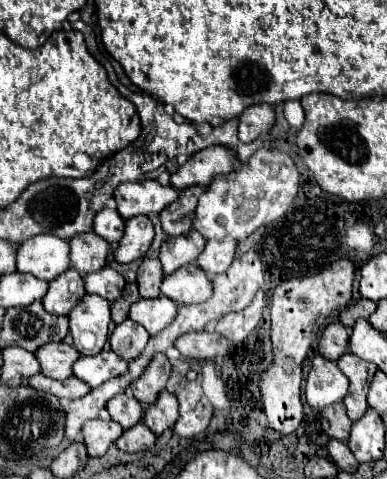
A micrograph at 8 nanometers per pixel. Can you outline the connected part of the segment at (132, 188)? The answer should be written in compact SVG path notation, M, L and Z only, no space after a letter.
M142 180L118 184L114 198L118 204L118 214L122 220L128 220L138 214L158 214L166 208L166 204L178 198L178 192L172 186L162 186L158 180Z

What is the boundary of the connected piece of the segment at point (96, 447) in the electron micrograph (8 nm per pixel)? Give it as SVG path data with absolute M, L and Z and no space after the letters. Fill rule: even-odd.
M96 418L96 420L88 420L82 426L82 436L84 436L84 446L88 450L88 456L94 458L106 454L106 448L114 442L114 438L122 436L122 428L114 420L104 422Z

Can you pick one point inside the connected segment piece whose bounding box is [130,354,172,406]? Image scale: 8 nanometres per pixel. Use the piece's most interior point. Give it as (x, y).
(146, 388)

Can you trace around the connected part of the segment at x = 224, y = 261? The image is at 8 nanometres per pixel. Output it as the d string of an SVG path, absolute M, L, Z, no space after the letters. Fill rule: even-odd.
M208 240L196 262L206 272L206 276L216 276L230 268L234 256L236 256L234 240Z

